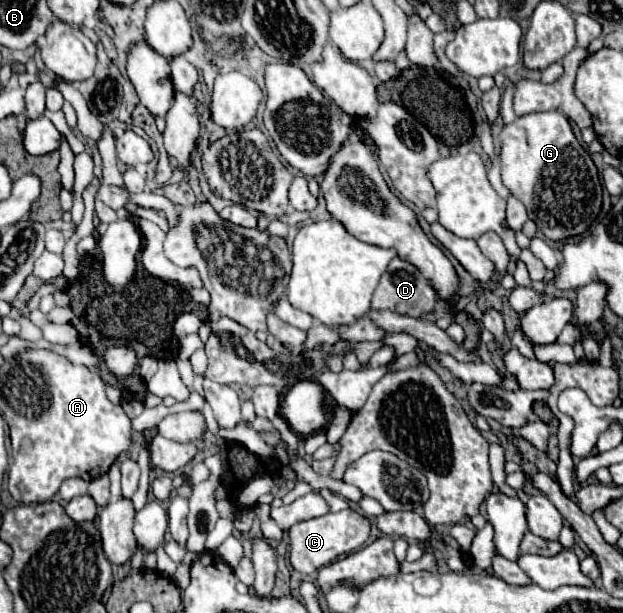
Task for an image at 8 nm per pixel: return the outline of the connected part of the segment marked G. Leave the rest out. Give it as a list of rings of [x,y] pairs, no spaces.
[[[559,110],[531,112],[503,126],[501,140],[501,176],[511,194],[525,204],[529,218],[541,234],[551,240],[583,234],[601,210],[603,188],[597,168],[577,142],[569,120]]]

